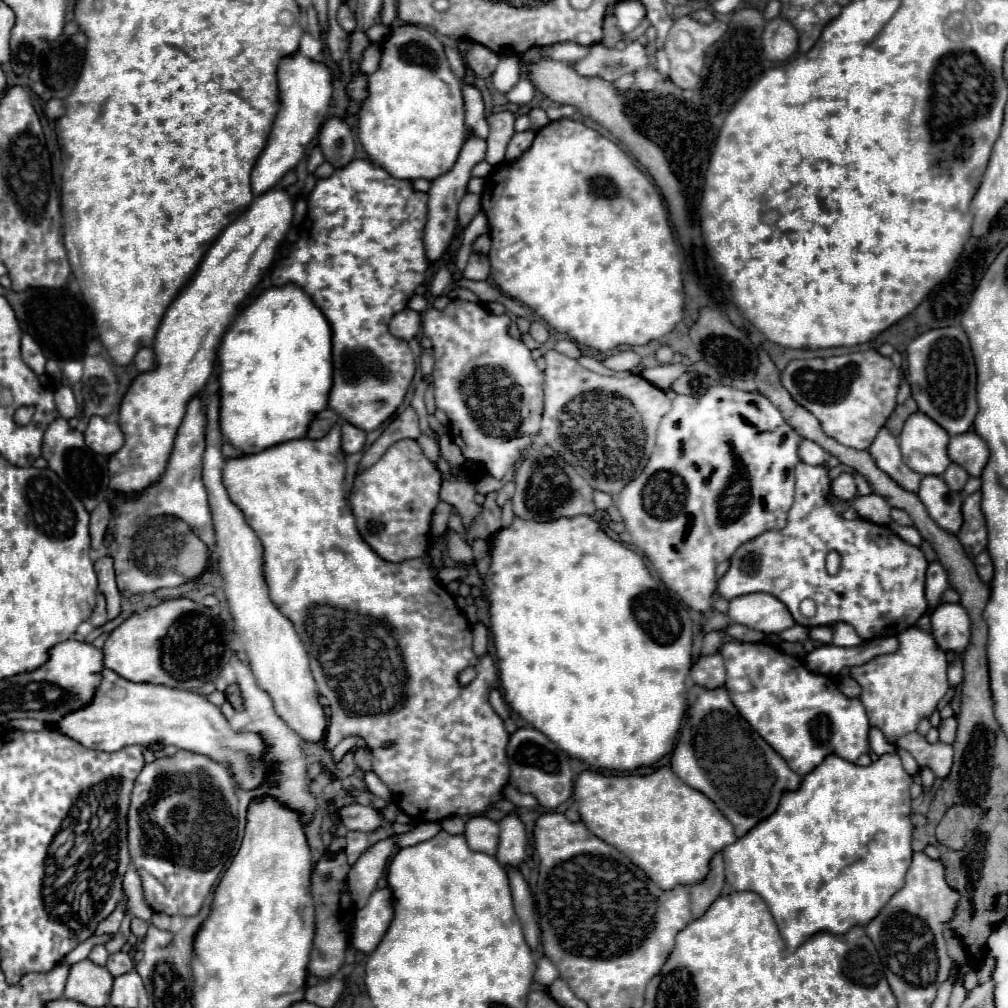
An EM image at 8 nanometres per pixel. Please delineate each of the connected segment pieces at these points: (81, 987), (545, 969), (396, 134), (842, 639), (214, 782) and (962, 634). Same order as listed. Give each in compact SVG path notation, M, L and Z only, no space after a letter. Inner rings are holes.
M84 959L72 965L64 997L88 1007L104 1007L110 1003L112 983L114 977L108 973L106 967L100 969L98 965L92 965L92 961Z
M542 957L538 961L538 969L534 973L534 981L538 981L544 987L550 987L554 979L558 979L558 969L552 965L552 961L548 957Z
M400 25L392 29L392 35L382 47L382 59L376 73L368 77L368 99L364 101L358 113L358 139L368 153L368 157L396 179L426 179L434 181L436 177L450 171L458 159L458 153L464 145L464 97L462 83L452 73L442 41L428 29L418 25Z
M836 623L832 627L832 631L834 631L832 643L838 645L838 647L858 647L858 645L864 643L864 639L848 623Z
M182 749L176 755L172 755L172 757L160 757L160 759L154 759L152 763L144 765L140 775L136 777L136 783L134 783L134 789L132 789L132 797L130 797L130 809L128 809L128 849L130 849L132 865L136 867L138 875L142 877L144 899L152 907L154 913L182 915L182 917L196 915L202 909L202 903L204 903L206 895L212 891L218 875L232 861L234 851L236 851L236 835L238 835L238 797L236 797L236 791L234 791L232 775L228 773L226 765L222 765L218 761L212 761L212 759L204 757L204 755L198 755L198 753L192 753L192 751L182 751Z
M944 603L932 613L932 635L942 651L962 651L968 645L970 621L960 603Z

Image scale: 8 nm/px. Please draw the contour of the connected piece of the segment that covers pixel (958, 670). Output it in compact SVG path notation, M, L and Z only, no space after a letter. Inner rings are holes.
M956 657L948 667L948 681L952 687L958 687L962 683L962 659Z

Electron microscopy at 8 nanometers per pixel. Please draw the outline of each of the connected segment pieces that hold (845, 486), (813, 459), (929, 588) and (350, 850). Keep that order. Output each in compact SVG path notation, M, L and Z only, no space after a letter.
M842 473L842 475L838 475L838 477L832 481L832 495L836 495L838 499L844 499L844 501L854 499L854 497L858 495L854 477L852 477L850 473Z
M806 439L800 441L798 455L808 465L824 465L826 463L826 451L820 445L816 445L812 441L806 441Z
M932 561L926 571L926 599L930 603L928 613L932 613L932 607L940 601L940 595L948 589L948 575L944 573L944 567L938 561Z
M348 831L346 839L348 839L348 845L346 845L346 857L348 857L348 863L354 865L356 859L370 847L368 835L362 833L362 831Z

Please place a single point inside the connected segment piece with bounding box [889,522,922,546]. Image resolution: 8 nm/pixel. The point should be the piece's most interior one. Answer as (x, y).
(909, 534)

